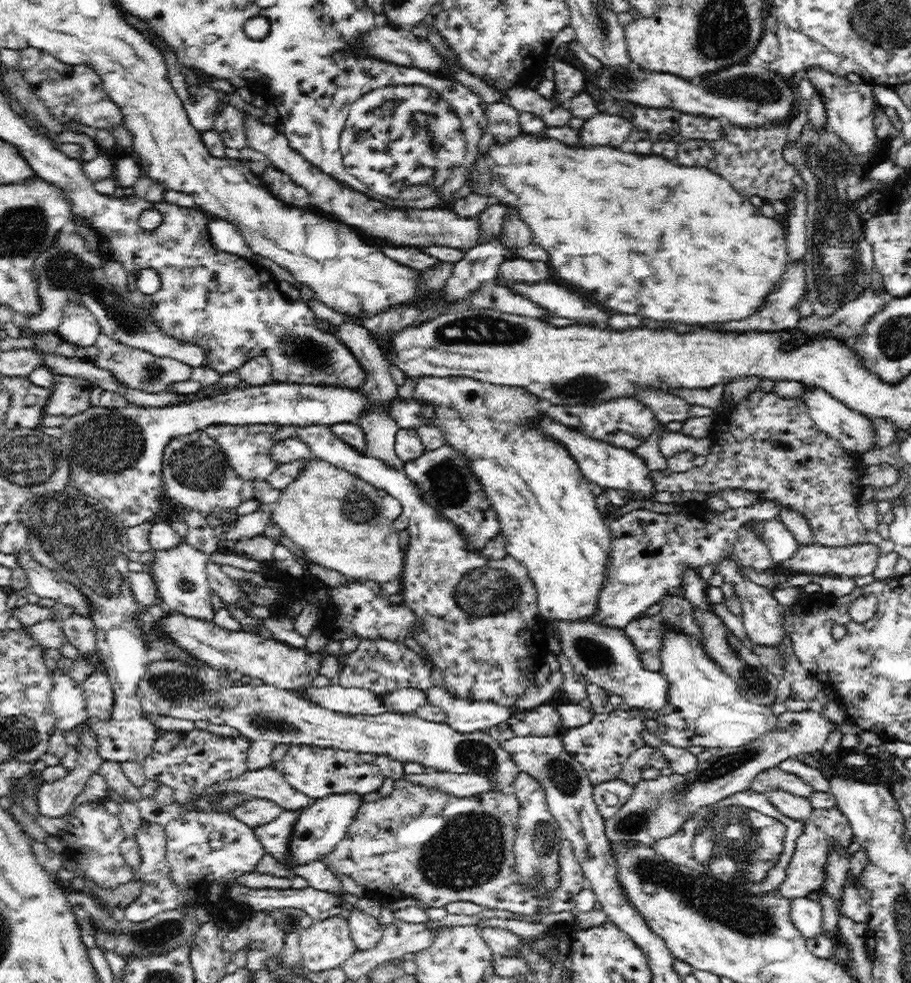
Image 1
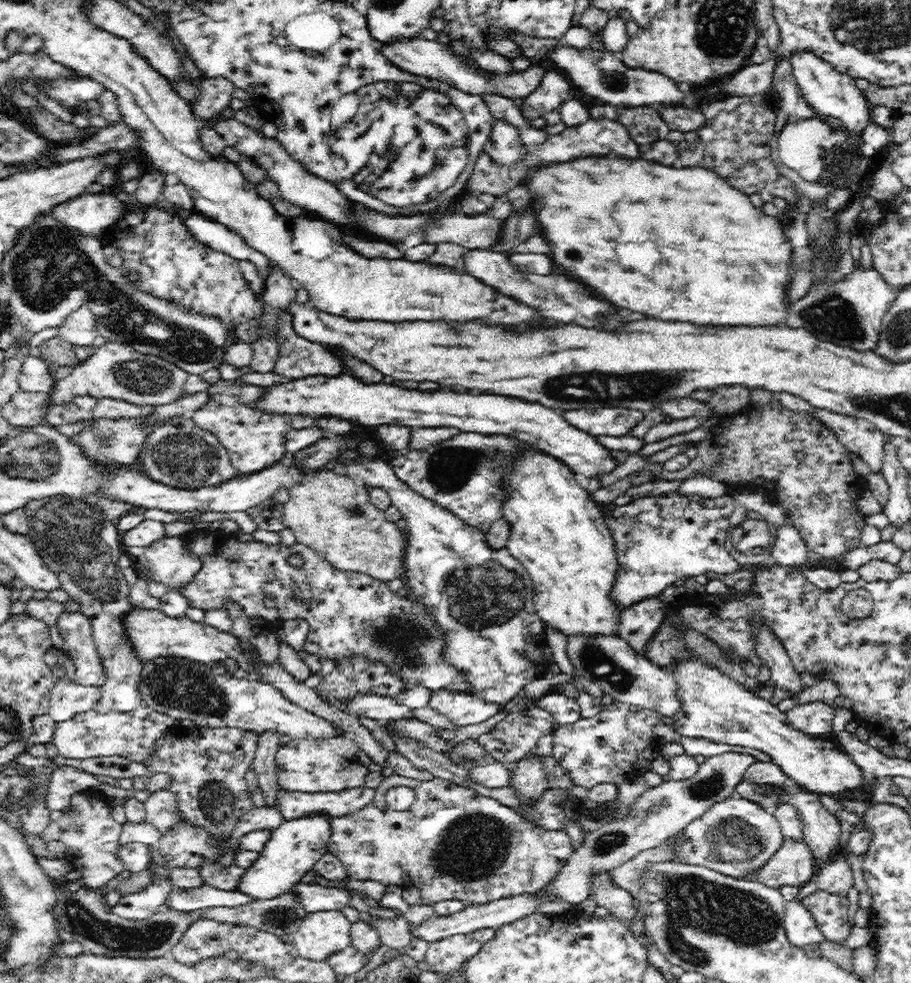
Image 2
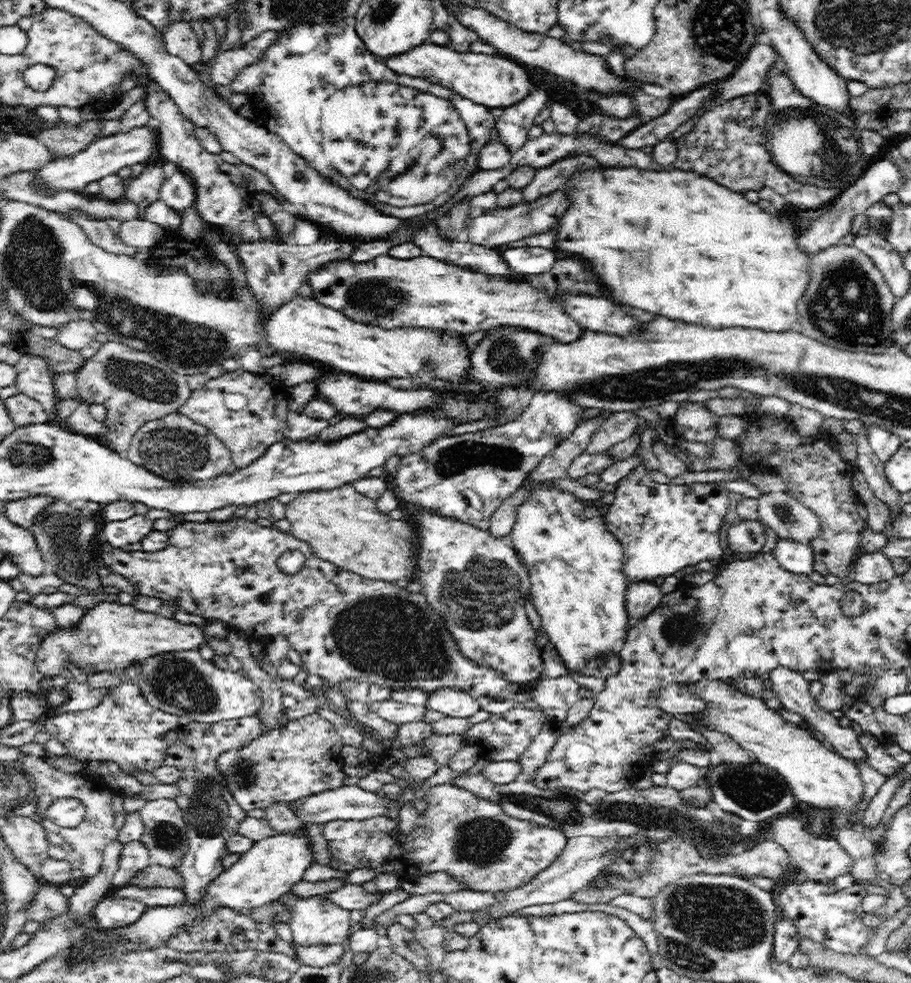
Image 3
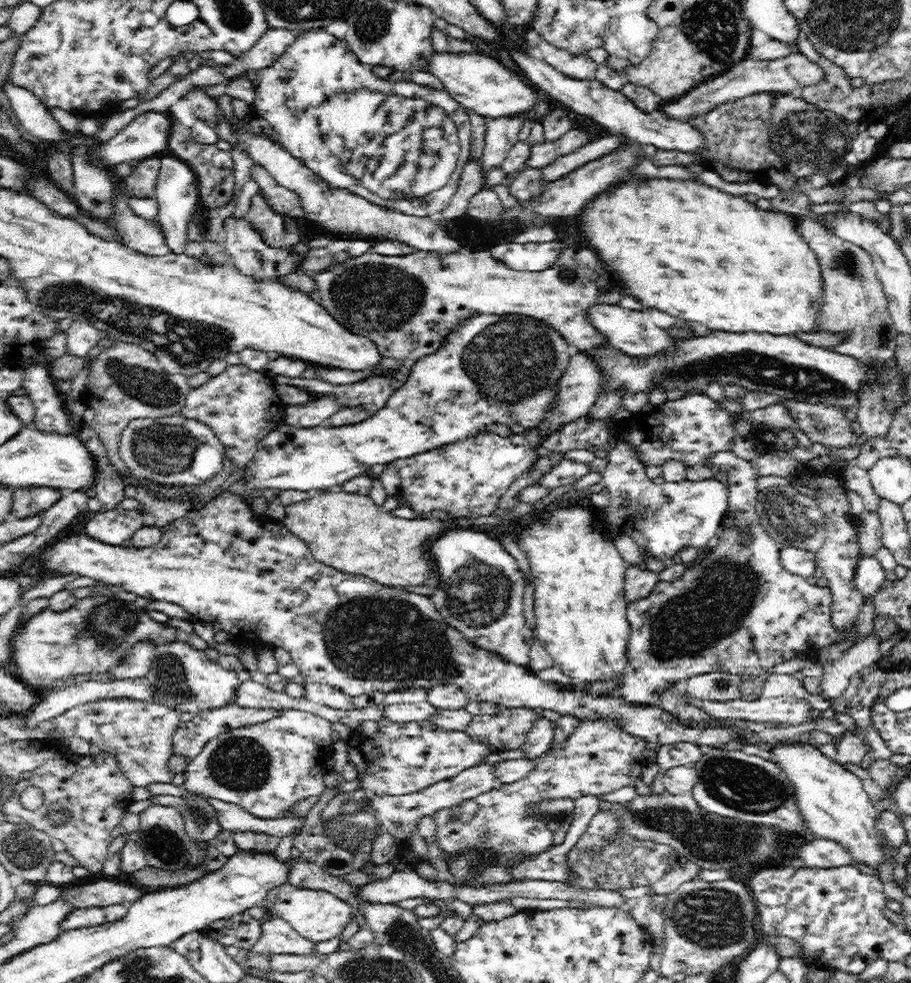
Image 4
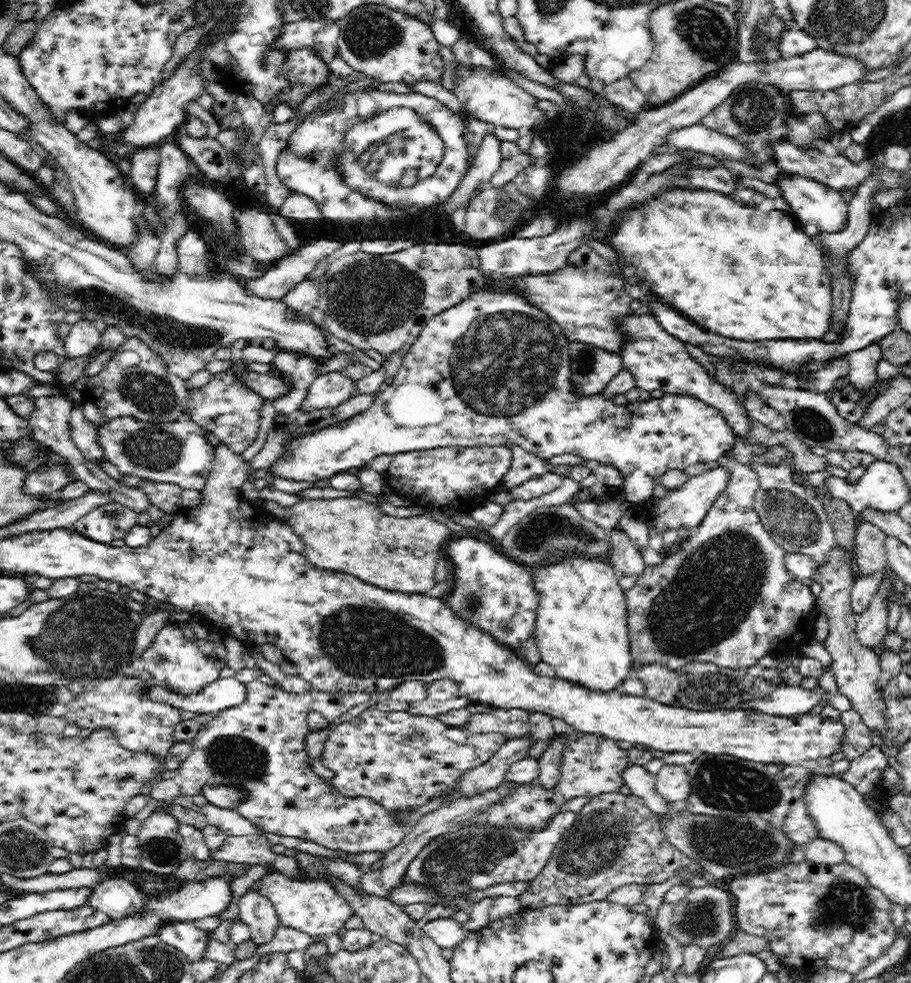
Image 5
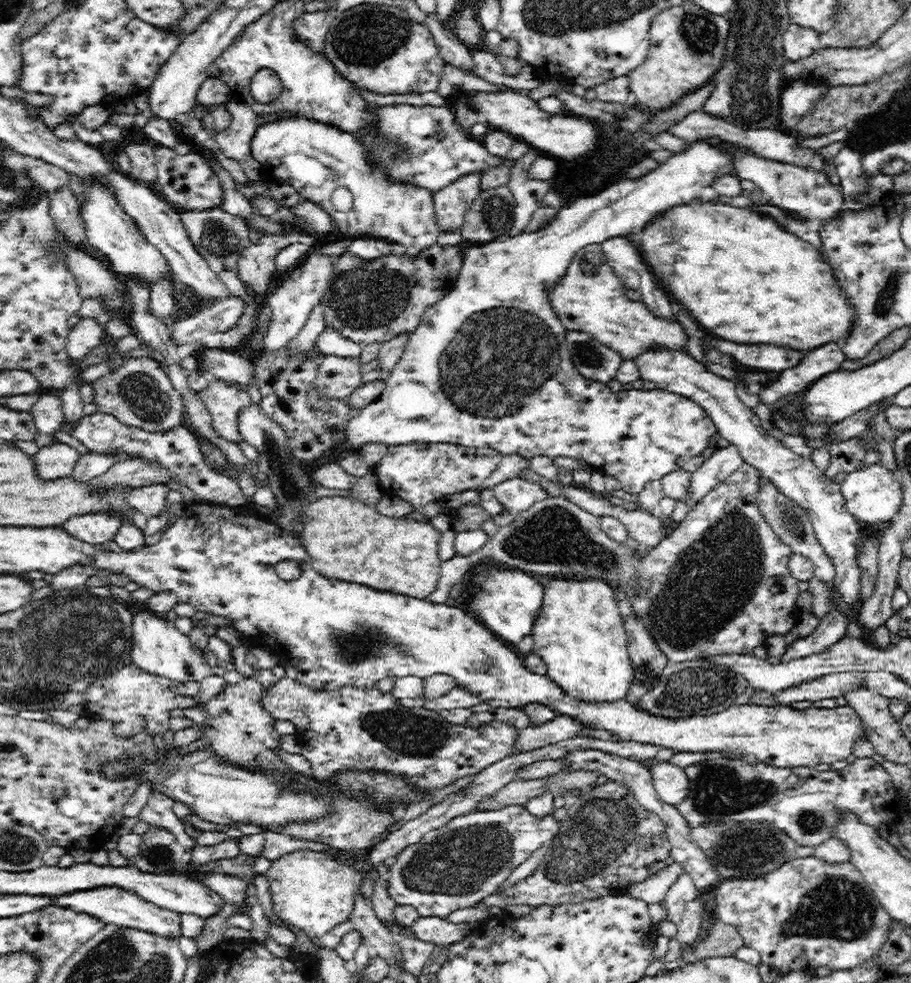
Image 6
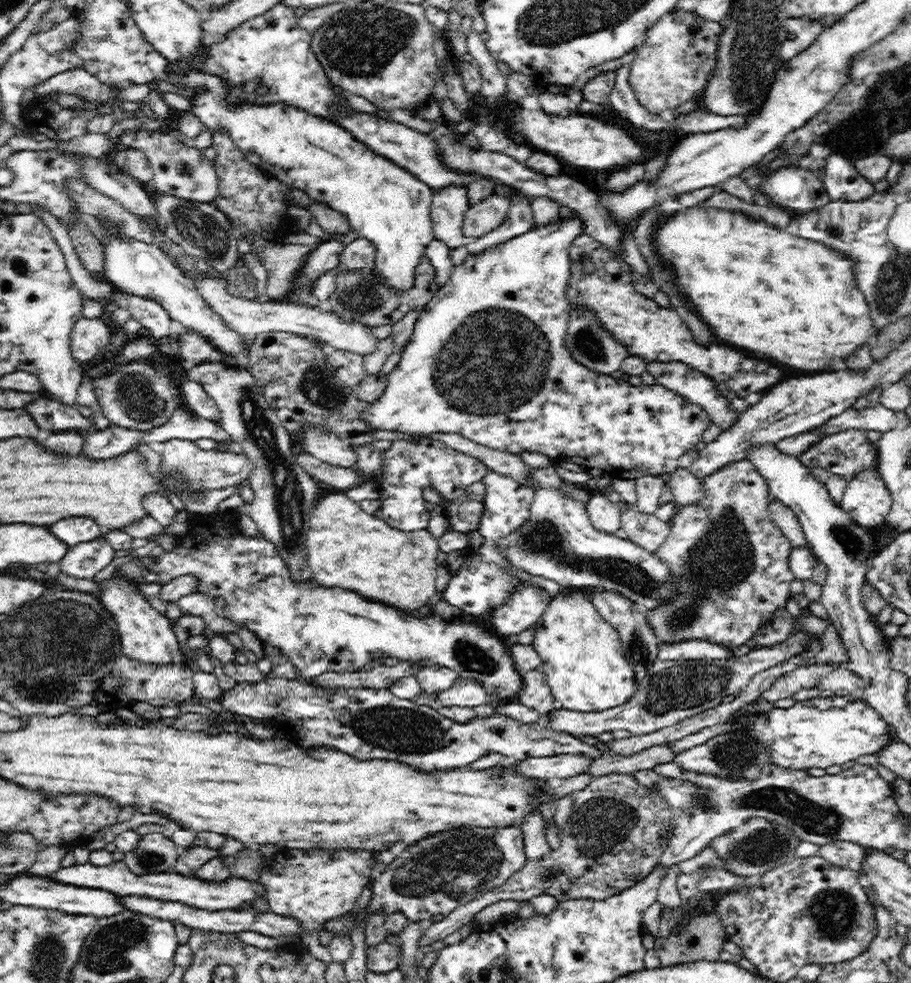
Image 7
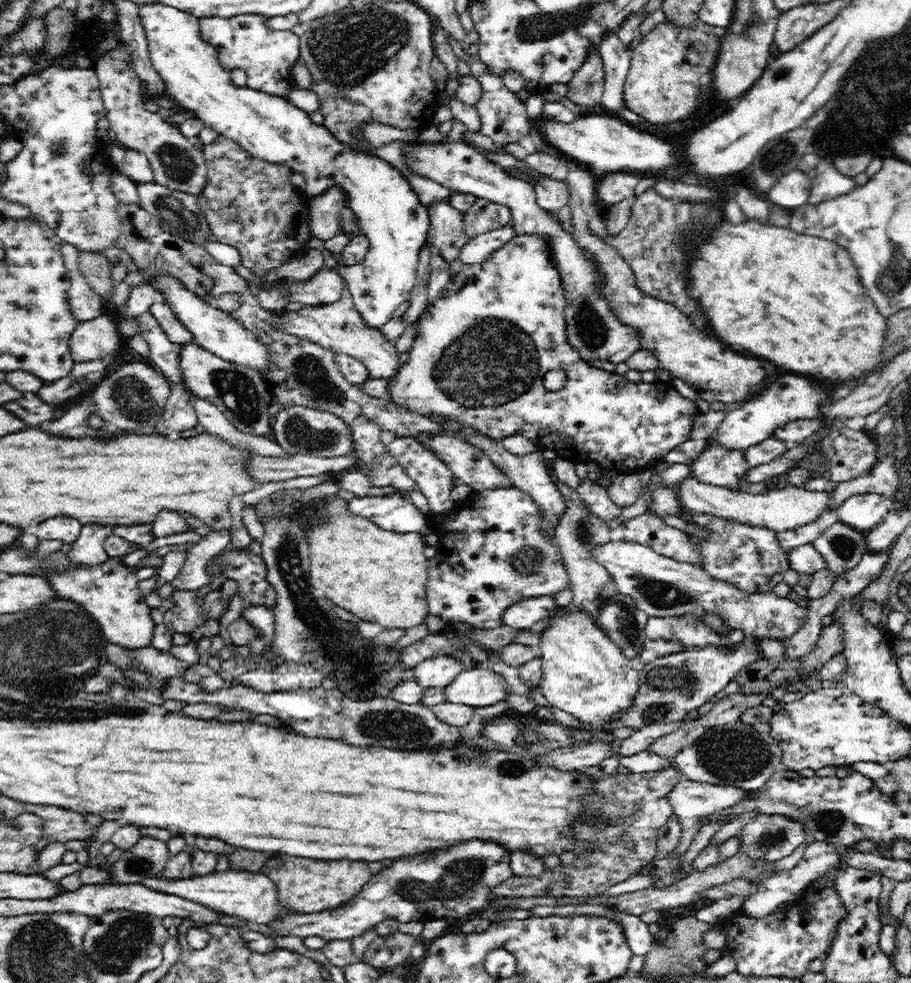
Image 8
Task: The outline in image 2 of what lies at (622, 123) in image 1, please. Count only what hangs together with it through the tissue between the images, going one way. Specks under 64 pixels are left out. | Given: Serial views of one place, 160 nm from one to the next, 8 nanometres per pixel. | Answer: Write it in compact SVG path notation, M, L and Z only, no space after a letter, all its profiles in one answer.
M592 117L590 120L579 124L578 126L572 126L564 129L557 135L550 135L547 141L542 145L525 151L525 157L522 161L519 161L511 167L508 166L510 176L514 181L518 181L518 178L524 174L524 170L536 162L542 162L544 164L555 163L558 160L566 161L576 158L576 156L588 156L588 154L600 155L600 154L612 154L628 158L643 157L638 151L638 144L631 137L629 130L626 128L622 121L600 117Z

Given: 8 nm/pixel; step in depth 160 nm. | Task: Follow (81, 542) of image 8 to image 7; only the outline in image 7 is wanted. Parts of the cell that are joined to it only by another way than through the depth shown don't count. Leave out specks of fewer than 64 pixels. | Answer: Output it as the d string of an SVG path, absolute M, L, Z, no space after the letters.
M104 535L90 543L80 543L71 547L64 555L60 562L61 572L74 578L92 580L112 562L114 552Z

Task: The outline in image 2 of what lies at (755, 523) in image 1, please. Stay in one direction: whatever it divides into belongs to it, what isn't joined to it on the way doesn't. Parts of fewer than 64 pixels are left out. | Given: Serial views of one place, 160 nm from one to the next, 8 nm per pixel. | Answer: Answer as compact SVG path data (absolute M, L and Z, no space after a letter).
M792 524L778 527L772 546L771 562L789 568L803 569L810 566L806 557L808 551L799 530Z

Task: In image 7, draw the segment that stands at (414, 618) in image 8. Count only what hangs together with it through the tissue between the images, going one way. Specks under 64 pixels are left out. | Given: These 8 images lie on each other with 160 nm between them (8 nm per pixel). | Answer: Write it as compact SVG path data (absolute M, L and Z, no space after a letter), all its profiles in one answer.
M324 490L319 495L310 516L305 547L312 579L326 588L352 588L362 596L396 604L396 608L407 609L408 612L428 604L428 600L436 594L436 568L439 565L436 554L441 550L439 540L427 528L410 532L392 528L381 518L364 512L359 503L352 501L344 492Z

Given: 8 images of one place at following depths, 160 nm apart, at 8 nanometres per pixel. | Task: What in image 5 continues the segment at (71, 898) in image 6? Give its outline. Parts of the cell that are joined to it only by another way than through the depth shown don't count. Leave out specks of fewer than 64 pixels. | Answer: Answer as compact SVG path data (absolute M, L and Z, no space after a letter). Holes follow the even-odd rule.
M108 871L108 878L101 880L87 898L87 904L106 912L112 921L126 917L130 913L140 912L148 896L137 889L137 886L126 880L116 871ZM192 921L168 923L160 927L158 936L165 942L180 950L187 961L204 961L206 952L206 931L197 928Z

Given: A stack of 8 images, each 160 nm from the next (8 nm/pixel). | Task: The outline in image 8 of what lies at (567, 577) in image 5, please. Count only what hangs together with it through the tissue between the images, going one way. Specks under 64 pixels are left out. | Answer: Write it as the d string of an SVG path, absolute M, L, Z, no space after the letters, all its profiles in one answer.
M572 612L556 618L550 628L540 633L540 658L542 659L542 682L540 690L550 707L558 708L574 716L582 724L604 727L608 722L620 721L621 715L633 706L639 692L639 677L628 666L629 658L618 645L595 623L594 616L586 612Z

